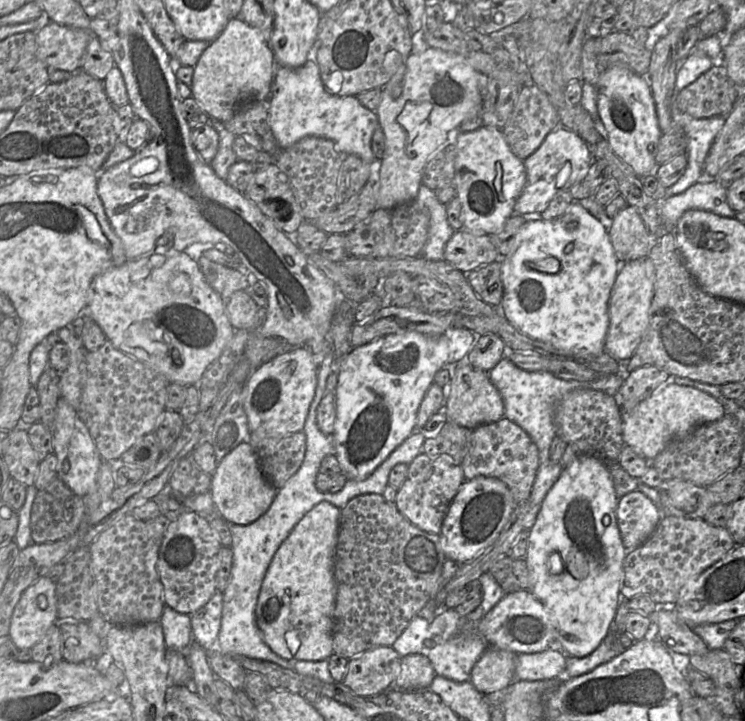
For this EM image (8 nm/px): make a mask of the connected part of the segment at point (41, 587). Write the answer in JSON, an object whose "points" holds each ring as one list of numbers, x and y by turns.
{"points":[[43,576,21,595,11,617,8,636,19,650,31,649,58,623,56,583]]}

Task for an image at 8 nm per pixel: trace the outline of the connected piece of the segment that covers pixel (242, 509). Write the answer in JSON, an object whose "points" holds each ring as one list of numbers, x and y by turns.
{"points":[[248,441,240,443,227,454,211,476,210,494,218,513,227,523,253,523,269,509,278,491,265,478,255,450]]}

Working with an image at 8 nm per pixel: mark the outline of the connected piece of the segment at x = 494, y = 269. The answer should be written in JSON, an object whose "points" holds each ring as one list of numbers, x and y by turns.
{"points":[[495,261,468,272,467,280,483,302,499,307,500,310,503,296,501,261]]}

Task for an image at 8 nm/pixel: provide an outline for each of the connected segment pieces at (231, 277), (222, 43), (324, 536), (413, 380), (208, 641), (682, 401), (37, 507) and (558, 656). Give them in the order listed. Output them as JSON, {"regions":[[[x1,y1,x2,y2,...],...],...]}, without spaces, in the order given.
{"regions":[[[202,255,197,262,208,284,225,302,235,291,245,290,249,286,247,275,238,269,213,262]],[[239,15,230,19,224,31,205,49,198,62,194,66,191,91,197,103,213,120,225,123,230,120,238,108,249,101,267,101,272,93,272,85,278,69,282,66,275,60,275,55,269,43,267,43,257,29,254,29]],[[330,502,315,505,280,545,263,579,255,608,257,627,270,649,284,659,320,661,333,654,334,557,340,512]],[[451,327,438,337,416,331,390,334,362,346,353,347,341,360,335,389,336,419,333,443,342,473,347,480,366,479,406,438,416,430,420,404,434,383,438,370,450,363,466,360,480,335,464,327]],[[216,591,211,599,190,615,192,641,205,651,218,639,222,619,223,594]],[[665,383,631,410,622,410,623,440,651,462,670,442,688,436,696,427,717,421,726,412,713,396,693,387]],[[55,477,49,485,37,492,31,509,31,538,35,544,55,542,74,534,85,515,85,499]],[[546,649,537,653,518,654,515,680,542,681,563,676,567,656,558,650]]]}

